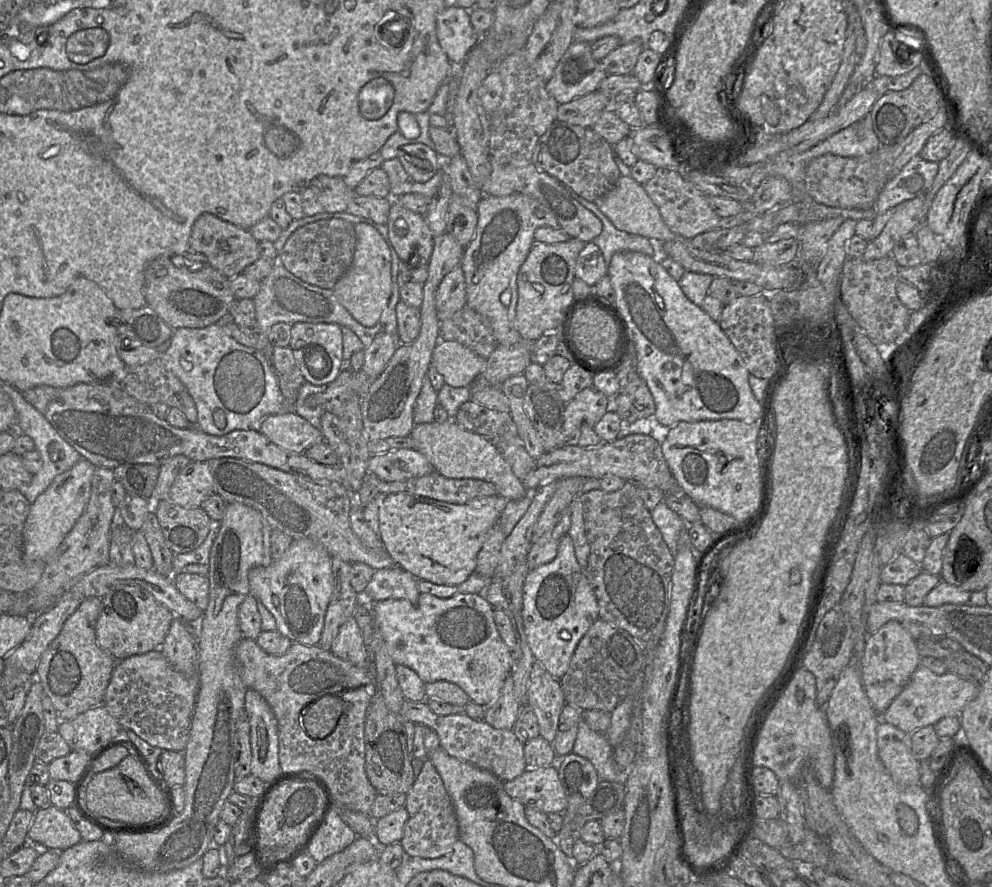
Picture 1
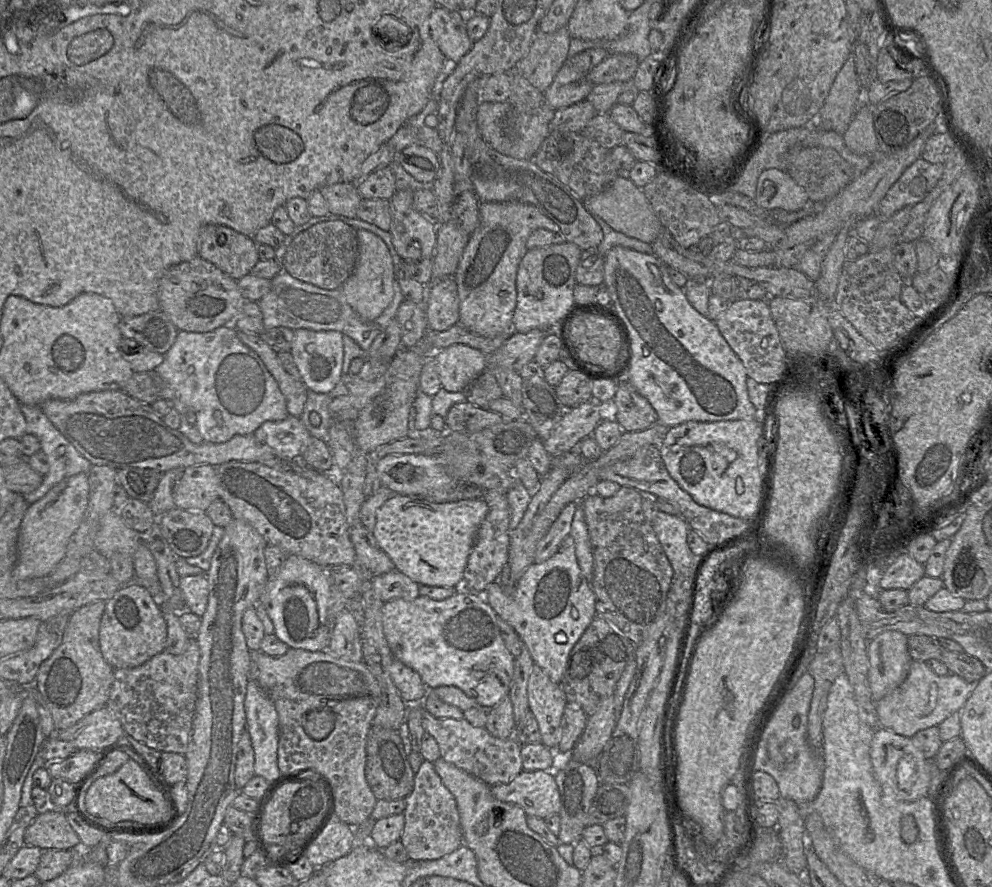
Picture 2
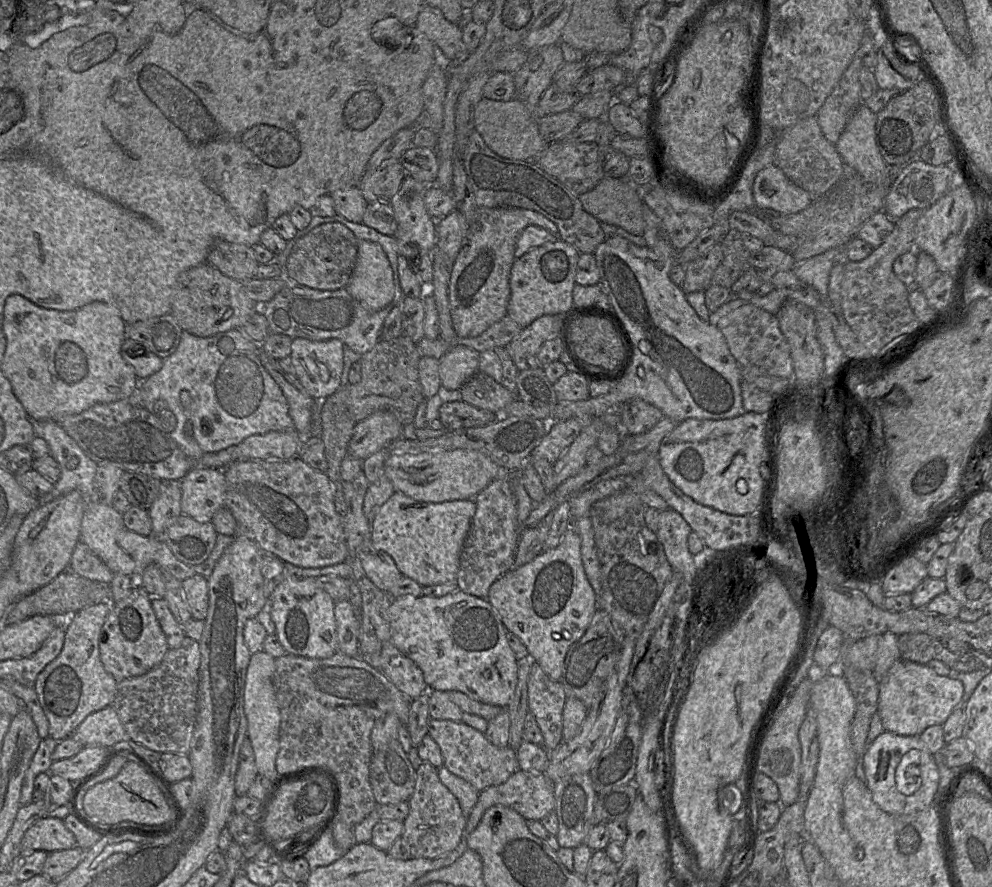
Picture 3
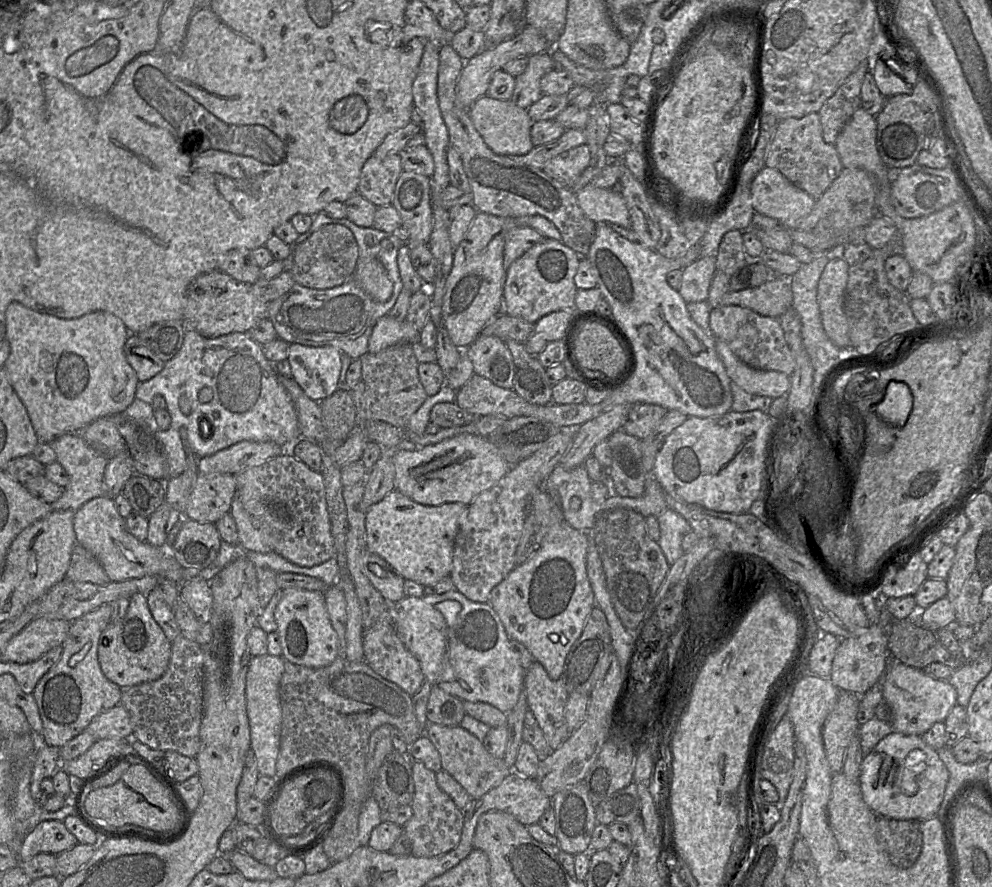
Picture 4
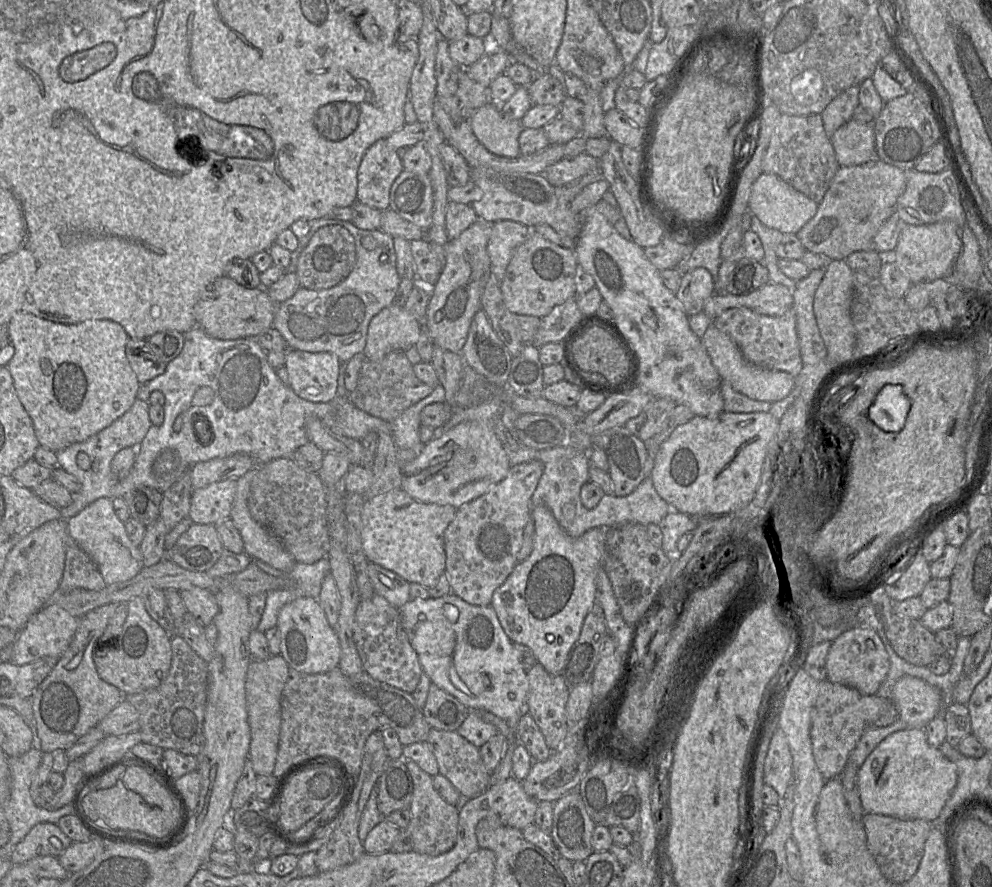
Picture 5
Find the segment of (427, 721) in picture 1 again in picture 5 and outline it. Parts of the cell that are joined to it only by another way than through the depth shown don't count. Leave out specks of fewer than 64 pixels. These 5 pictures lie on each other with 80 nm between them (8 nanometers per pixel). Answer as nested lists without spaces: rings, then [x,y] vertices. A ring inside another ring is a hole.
[[[430,728],[427,742],[437,760],[439,774],[453,784],[463,799],[475,798],[488,788],[491,773],[483,764],[479,748],[460,736],[457,731]]]

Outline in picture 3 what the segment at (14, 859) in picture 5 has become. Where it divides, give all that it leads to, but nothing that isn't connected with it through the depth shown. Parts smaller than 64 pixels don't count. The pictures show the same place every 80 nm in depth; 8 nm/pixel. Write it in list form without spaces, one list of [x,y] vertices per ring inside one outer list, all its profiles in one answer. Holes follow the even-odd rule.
[[[49,815],[36,821],[25,833],[21,854],[28,855],[43,850],[48,853],[78,847],[74,834],[64,821]]]

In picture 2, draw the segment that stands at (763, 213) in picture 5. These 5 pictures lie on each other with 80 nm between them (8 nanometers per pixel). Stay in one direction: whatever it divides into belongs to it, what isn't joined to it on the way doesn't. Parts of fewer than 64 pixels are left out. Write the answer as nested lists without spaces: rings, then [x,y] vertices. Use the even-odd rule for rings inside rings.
[[[771,168],[760,174],[754,201],[765,210],[796,212],[810,200],[804,189],[786,171]]]

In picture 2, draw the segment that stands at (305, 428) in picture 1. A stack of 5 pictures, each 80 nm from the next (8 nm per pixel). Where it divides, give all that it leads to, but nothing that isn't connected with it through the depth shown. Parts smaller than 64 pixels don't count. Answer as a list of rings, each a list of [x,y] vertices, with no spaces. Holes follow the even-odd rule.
[[[291,415],[284,420],[264,422],[253,435],[285,461],[299,459],[311,438],[301,419]]]

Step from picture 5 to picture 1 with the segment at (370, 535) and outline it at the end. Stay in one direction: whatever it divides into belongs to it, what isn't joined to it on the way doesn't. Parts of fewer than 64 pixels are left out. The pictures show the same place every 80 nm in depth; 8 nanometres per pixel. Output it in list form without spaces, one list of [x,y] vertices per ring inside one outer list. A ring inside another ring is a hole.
[[[407,492],[392,493],[379,506],[379,538],[396,566],[411,573],[417,580],[457,587],[474,572],[477,555],[488,533],[498,523],[507,501],[500,495],[493,495],[475,498],[464,504],[454,504]]]

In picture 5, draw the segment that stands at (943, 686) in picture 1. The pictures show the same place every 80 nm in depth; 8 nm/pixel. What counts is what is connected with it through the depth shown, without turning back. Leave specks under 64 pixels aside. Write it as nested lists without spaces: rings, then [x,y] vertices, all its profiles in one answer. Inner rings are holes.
[[[905,675],[895,684],[892,701],[908,727],[924,728],[943,712],[942,694],[926,681]]]

